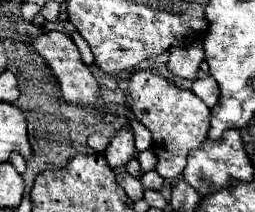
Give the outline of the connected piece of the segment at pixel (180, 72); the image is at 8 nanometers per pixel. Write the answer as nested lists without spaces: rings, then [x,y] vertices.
[[[184,45],[172,49],[172,57],[166,63],[166,69],[186,83],[196,79],[196,73],[202,63],[202,47],[200,45]]]

